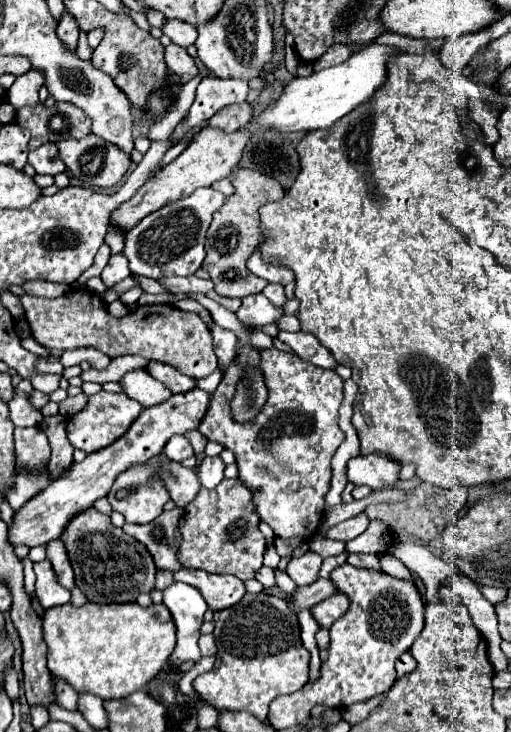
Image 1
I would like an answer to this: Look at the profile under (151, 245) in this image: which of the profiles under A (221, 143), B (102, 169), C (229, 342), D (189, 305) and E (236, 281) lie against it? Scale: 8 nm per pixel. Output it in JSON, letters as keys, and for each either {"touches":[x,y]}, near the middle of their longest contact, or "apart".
{"A":{"touches":[166,205]},"B":"apart","C":"apart","D":"apart","E":{"touches":[207,230]}}

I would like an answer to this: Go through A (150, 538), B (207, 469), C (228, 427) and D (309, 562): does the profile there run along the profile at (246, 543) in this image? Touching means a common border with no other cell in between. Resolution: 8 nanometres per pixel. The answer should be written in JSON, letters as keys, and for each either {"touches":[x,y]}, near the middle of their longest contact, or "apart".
{"A":{"touches":[178,548]},"B":{"touches":[212,487]},"C":{"touches":[251,497]},"D":"apart"}

